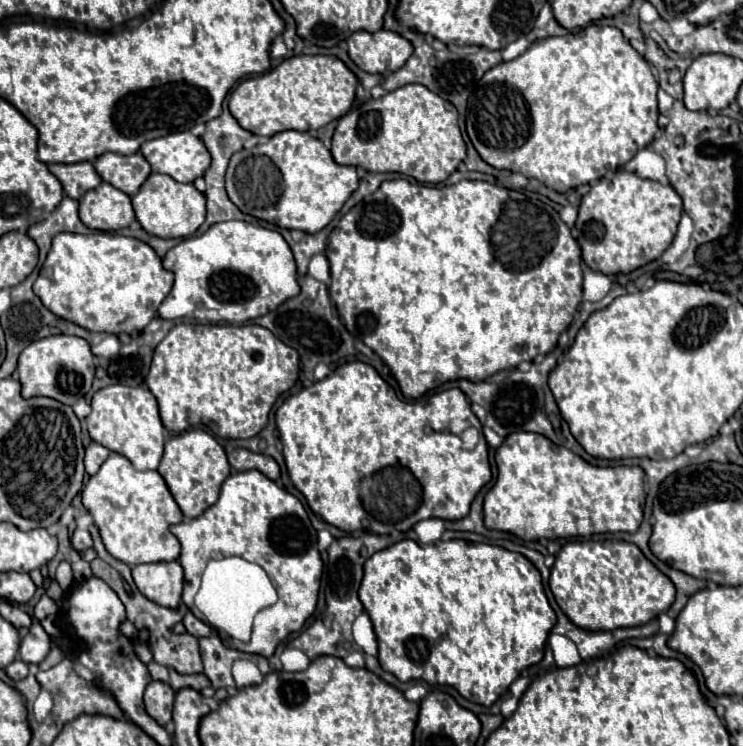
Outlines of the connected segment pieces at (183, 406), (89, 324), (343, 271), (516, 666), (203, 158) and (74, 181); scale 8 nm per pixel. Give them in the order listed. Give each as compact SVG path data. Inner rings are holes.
M178 323L154 349L146 385L158 401L160 417L168 431L180 433L190 425L204 425L218 437L250 439L266 425L268 413L278 395L294 387L300 373L298 363L298 353L260 325Z
M62 233L52 239L52 247L48 257L34 281L34 293L42 299L44 307L50 309L54 315L78 323L88 331L104 331L104 333L132 333L144 329L154 317L170 293L174 285L174 275L162 267L160 257L156 251L146 245L144 241L124 237L124 235L110 235L110 233Z
M401 176L392 181L384 181L372 195L366 195L364 201L354 205L332 229L328 237L326 257L330 263L330 299L334 301L338 315L344 319L346 329L352 337L360 339L368 345L380 359L390 367L396 377L400 391L407 400L418 400L424 393L440 387L446 381L468 379L468 381L484 381L500 369L516 367L520 361L532 361L536 355L546 355L554 349L560 333L572 323L574 313L582 301L582 255L580 247L570 235L566 223L558 217L558 213L538 201L530 199L520 191L500 187L486 181L460 181L456 185L434 186L410 181L411 177Z
M404 539L374 553L364 563L358 597L378 639L380 667L400 681L426 681L454 687L464 699L490 707L514 683L518 671L544 657L546 639L556 623L538 569L520 553L462 539L418 545Z
M190 131L146 141L142 143L140 153L146 157L152 171L170 175L180 183L192 183L210 167L210 153Z
M82 161L82 163L72 163L72 165L48 165L48 171L62 183L64 195L72 197L72 199L80 199L86 191L96 189L102 179L100 175L94 171L92 163Z

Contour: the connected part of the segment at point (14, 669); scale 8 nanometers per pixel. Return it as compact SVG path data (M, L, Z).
M16 659L16 661L12 661L12 663L6 667L6 675L8 675L10 679L14 679L14 681L24 679L24 677L28 675L28 665L26 665L24 661Z

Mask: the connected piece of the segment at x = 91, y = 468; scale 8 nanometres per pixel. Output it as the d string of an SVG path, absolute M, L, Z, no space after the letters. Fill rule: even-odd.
M90 443L88 447L86 447L86 457L84 457L84 465L86 465L86 473L88 475L94 475L98 469L100 469L100 465L104 463L104 459L110 455L110 451L106 449L106 447L102 447L102 445L98 445L98 443Z

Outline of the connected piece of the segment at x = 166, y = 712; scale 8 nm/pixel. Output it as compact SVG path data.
M152 681L144 691L144 707L146 713L158 723L168 725L172 719L172 705L174 705L174 691L168 683Z

